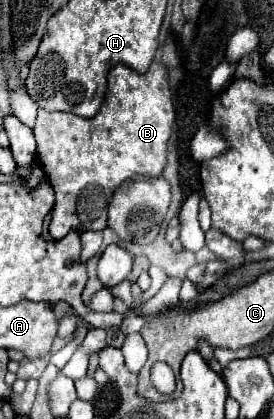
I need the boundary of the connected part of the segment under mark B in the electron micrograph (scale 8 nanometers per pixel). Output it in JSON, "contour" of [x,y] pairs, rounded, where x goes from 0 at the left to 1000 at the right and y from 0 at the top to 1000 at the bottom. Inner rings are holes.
{"contour":[[[562,148],[533,177],[504,177],[453,153],[423,153],[394,177],[387,243],[336,282],[146,258],[117,305],[131,329],[124,387],[161,406],[161,420],[204,468],[182,563],[219,573],[255,549],[380,549],[394,477],[409,477],[416,453],[453,430],[496,415],[591,415],[628,301],[628,224],[606,167],[577,148]]]}

